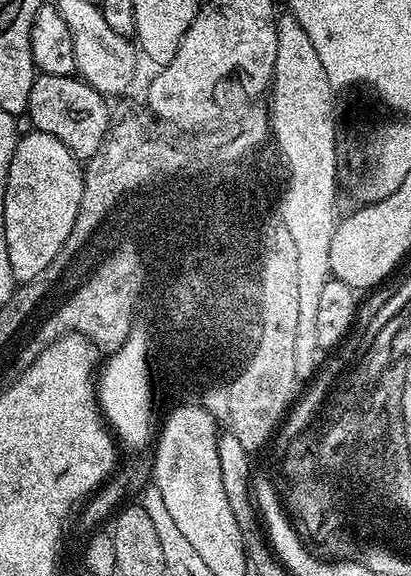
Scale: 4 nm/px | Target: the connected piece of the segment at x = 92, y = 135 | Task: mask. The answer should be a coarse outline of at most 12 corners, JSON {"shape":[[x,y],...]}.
{"shape":[[40,74],[26,116],[87,162],[109,132],[104,95]]}

